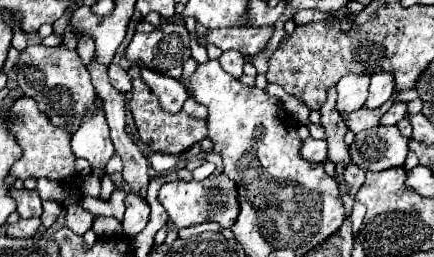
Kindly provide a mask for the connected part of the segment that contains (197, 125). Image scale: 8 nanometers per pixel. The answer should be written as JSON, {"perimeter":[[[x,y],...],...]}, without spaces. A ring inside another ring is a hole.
{"perimeter":[[[137,64],[129,68],[129,76],[131,76],[131,82],[133,82],[129,108],[133,112],[139,136],[149,146],[151,152],[161,152],[161,154],[173,154],[173,156],[177,156],[177,154],[185,152],[195,142],[199,142],[201,138],[207,136],[207,126],[205,126],[207,122],[205,120],[197,120],[197,118],[193,118],[193,116],[185,114],[185,112],[169,114],[169,112],[163,112],[163,108],[159,108],[159,100],[151,92],[151,88],[147,88],[147,84],[141,80],[141,68]]]}

